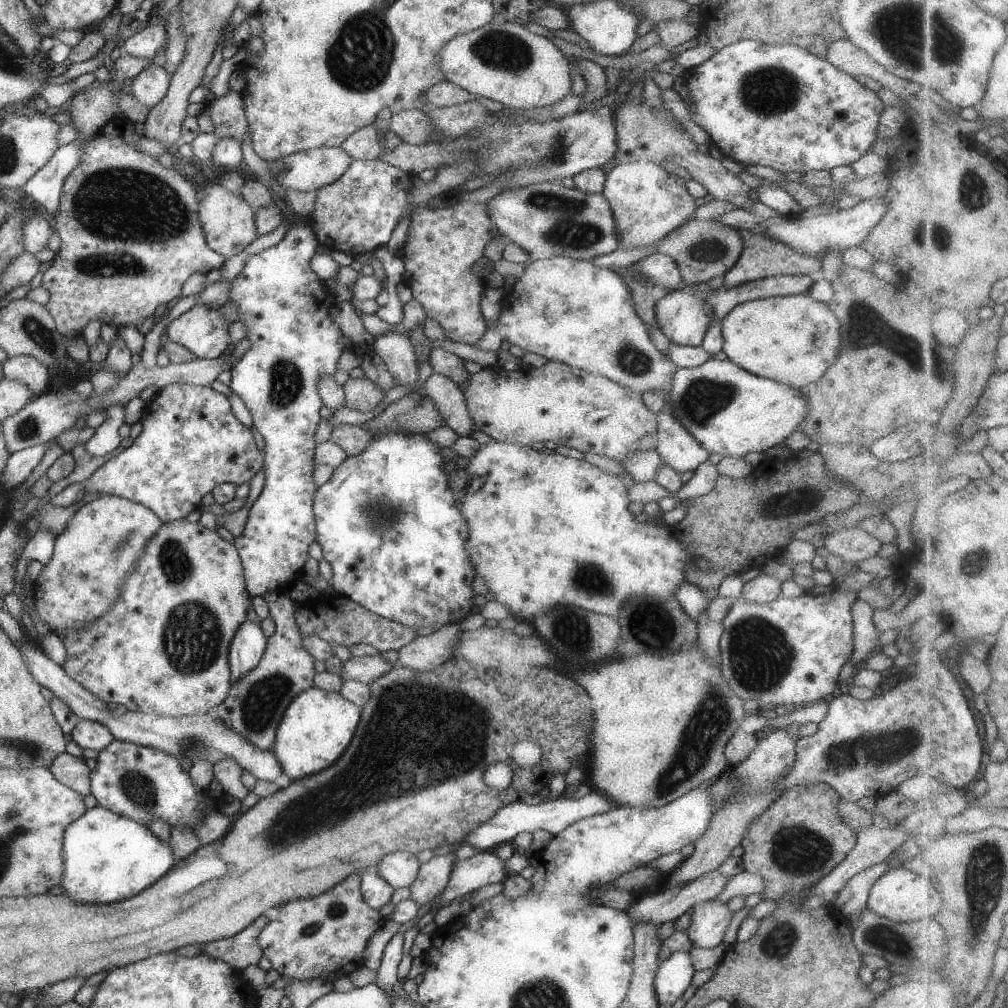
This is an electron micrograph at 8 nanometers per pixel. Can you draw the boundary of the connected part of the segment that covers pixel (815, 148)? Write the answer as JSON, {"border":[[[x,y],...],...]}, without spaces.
{"border":[[[741,39],[716,50],[705,62],[693,66],[693,68],[685,69],[682,78],[693,103],[692,109],[688,108],[691,120],[709,135],[710,142],[720,150],[724,158],[730,158],[743,166],[760,164],[773,168],[782,175],[785,172],[799,172],[802,175],[810,170],[829,172],[833,167],[850,165],[869,150],[871,143],[878,138],[876,128],[884,106],[877,95],[855,81],[850,74],[840,71],[824,58],[816,57],[813,53],[807,52],[799,46],[768,45],[753,39]]]}

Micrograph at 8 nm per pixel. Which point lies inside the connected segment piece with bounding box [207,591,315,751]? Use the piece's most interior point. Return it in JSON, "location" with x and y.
{"location":[254,705]}

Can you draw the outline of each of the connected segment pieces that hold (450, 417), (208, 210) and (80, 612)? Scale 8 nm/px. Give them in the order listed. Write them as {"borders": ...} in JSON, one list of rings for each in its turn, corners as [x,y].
{"borders":[[[[432,373],[422,387],[438,410],[442,424],[449,426],[458,437],[469,437],[476,430],[467,412],[464,396],[452,380]]],[[[207,182],[203,187],[203,197],[198,201],[198,219],[209,250],[229,258],[239,254],[253,239],[258,239],[255,232],[254,210],[243,197],[228,191],[219,183]]],[[[100,495],[77,508],[65,523],[64,531],[54,538],[50,559],[33,580],[34,608],[48,630],[59,638],[60,633],[85,629],[106,613],[117,600],[124,577],[133,570],[142,549],[161,525],[162,520],[149,508],[123,497]]]]}

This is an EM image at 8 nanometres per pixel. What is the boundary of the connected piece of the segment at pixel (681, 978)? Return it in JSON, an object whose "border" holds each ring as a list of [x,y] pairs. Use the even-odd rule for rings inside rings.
{"border":[[[674,952],[658,964],[654,991],[661,1007],[670,1007],[690,985],[694,968],[688,953]]]}

